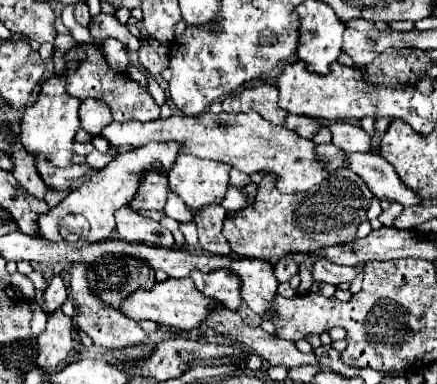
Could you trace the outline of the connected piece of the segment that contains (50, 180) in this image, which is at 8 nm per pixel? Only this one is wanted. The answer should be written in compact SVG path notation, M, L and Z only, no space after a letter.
M30 154L30 156L34 160L34 166L36 166L40 178L52 190L72 190L74 180L86 176L92 170L92 166L88 166L88 164L84 164L84 166L72 164L66 168L58 168L58 166L52 166L52 162L48 162L46 158L40 158L40 154Z

